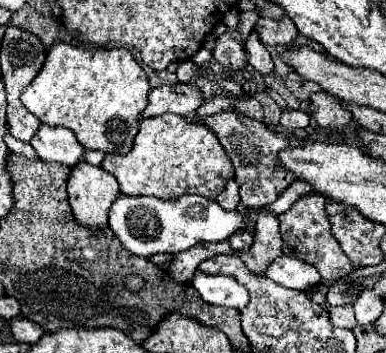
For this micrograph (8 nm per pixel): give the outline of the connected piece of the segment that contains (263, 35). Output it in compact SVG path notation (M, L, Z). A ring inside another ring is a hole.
M260 18L256 22L256 30L260 34L260 40L270 46L288 46L298 36L298 28L292 24L290 18L282 18L282 20Z

